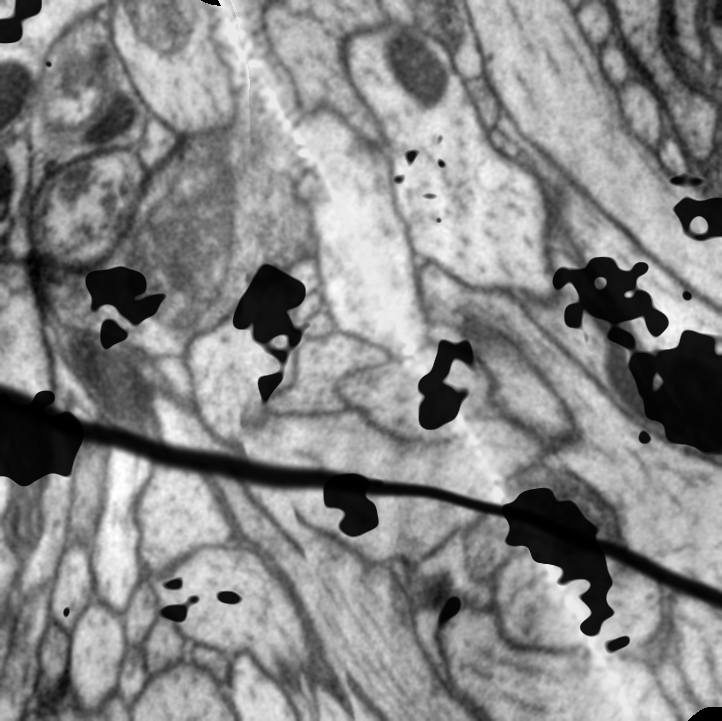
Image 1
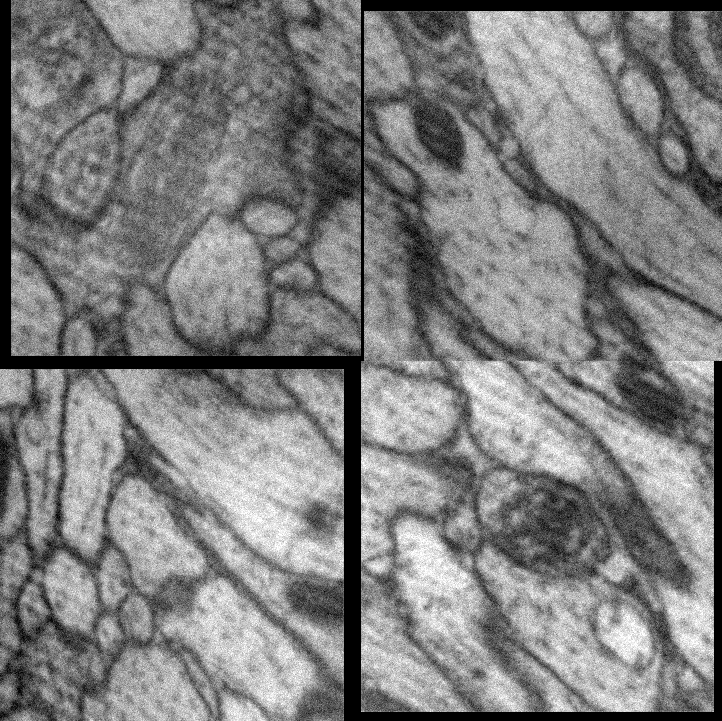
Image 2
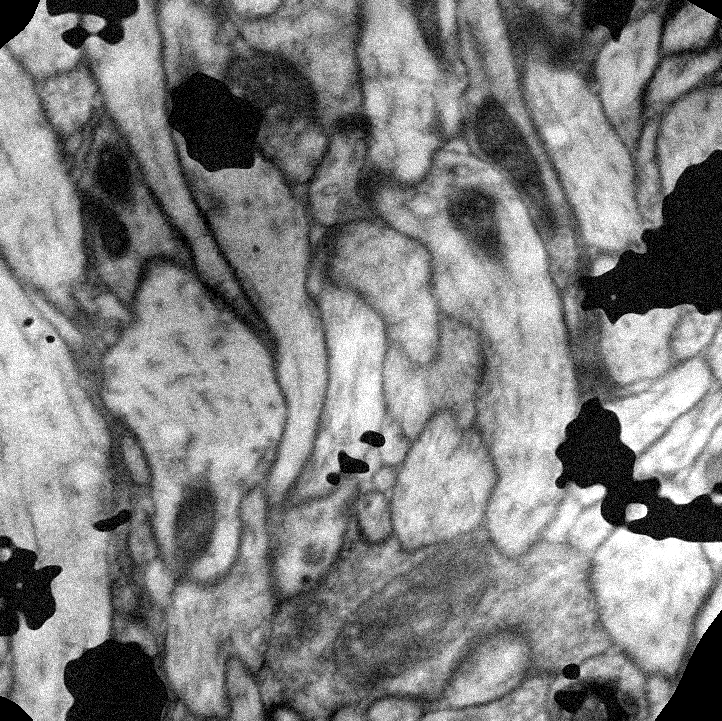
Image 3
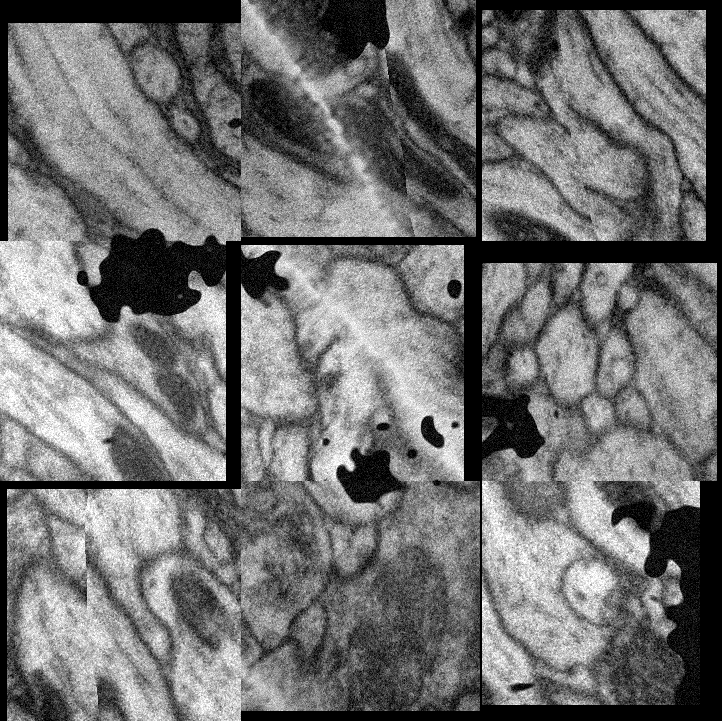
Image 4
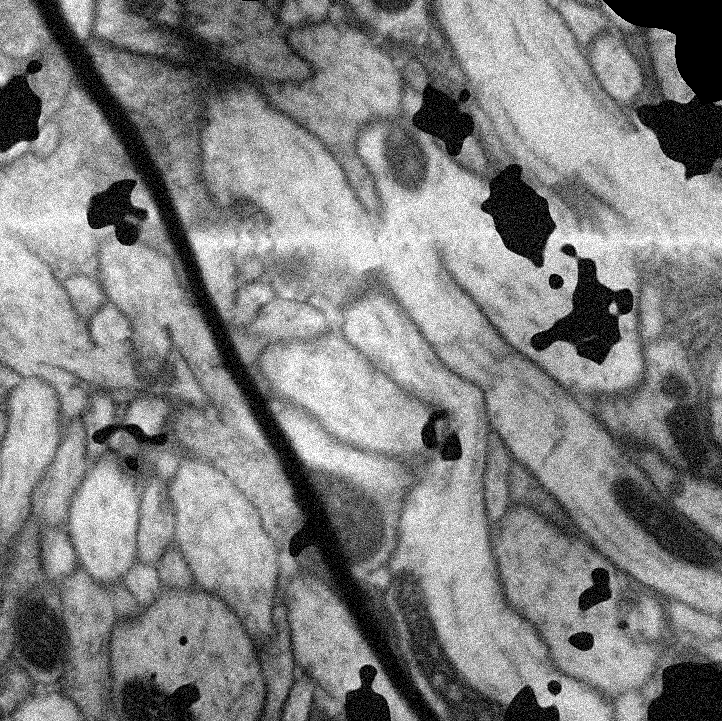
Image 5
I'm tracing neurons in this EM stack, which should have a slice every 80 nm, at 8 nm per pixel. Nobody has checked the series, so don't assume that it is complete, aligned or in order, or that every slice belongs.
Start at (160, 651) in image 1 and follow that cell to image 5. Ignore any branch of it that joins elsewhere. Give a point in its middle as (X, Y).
(172, 569)

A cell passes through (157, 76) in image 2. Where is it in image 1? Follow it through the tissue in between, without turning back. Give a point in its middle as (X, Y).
(159, 142)

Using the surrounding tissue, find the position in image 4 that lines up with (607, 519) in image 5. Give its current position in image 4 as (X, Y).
(578, 487)

